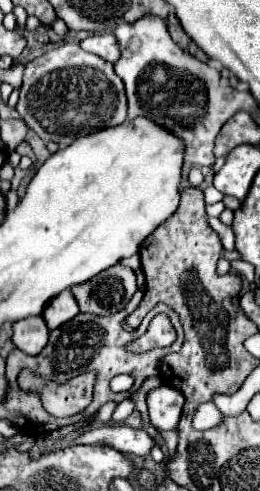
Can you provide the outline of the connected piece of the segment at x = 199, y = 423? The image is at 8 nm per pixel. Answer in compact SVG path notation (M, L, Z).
M203 402L203 406L199 406L193 416L195 430L209 430L209 428L219 426L221 422L223 422L223 414L219 412L219 408L213 402Z

